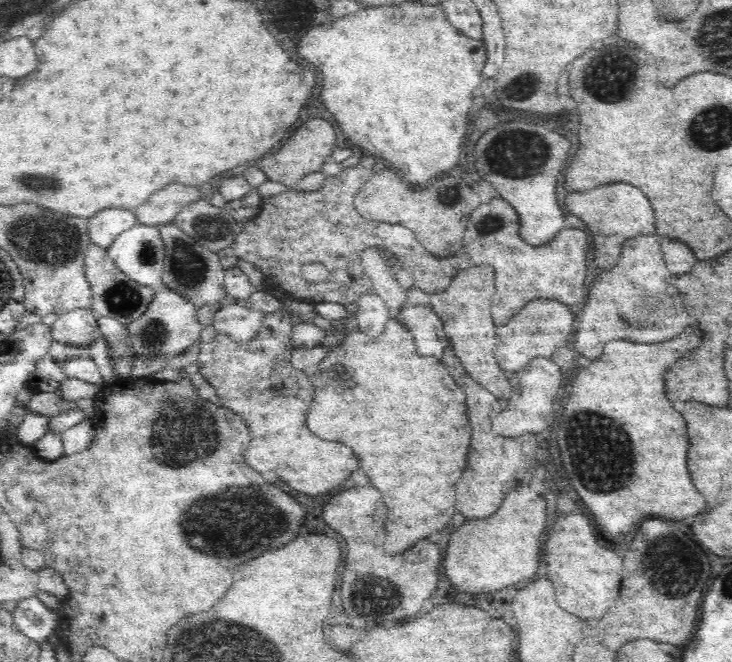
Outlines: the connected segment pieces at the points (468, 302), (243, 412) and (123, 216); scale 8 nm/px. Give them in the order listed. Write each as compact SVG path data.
M489 264L476 265L461 271L451 280L450 286L440 293L431 294L431 307L434 312L443 320L444 330L448 335L449 342L454 344L454 352L461 360L461 364L467 370L469 375L478 385L487 388L495 397L501 401L505 401L512 396L513 388L508 382L509 374L504 372L498 362L496 362L496 352L494 352L494 344L496 344L496 324L492 320L490 308L492 308L492 294L494 294L494 267Z
M285 309L263 314L262 324L258 332L248 341L234 340L232 336L218 333L211 341L201 343L197 363L199 372L205 380L216 388L220 396L220 404L226 408L234 408L246 420L252 432L252 444L246 450L246 462L258 472L278 472L284 482L288 482L294 490L302 494L324 494L338 484L342 484L354 470L360 470L360 460L348 446L332 444L314 436L306 426L306 412L314 400L314 383L311 377L306 376L304 370L294 368L291 356L294 352L292 342L294 323L292 314Z
M126 208L102 210L88 220L90 241L107 250L119 234L138 223L137 215L132 210L126 210Z

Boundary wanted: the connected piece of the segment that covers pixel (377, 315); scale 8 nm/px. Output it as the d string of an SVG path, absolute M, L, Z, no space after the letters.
M373 290L364 294L357 302L353 323L368 336L376 337L385 328L386 321L390 319L387 304L376 295Z

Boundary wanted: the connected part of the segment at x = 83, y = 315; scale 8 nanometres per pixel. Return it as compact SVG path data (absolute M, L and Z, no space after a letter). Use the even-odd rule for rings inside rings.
M84 307L60 313L51 326L52 338L62 344L88 346L101 336L97 319L91 309Z

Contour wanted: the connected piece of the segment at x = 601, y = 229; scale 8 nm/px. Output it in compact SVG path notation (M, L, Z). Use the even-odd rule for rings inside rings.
M606 184L588 192L574 192L565 198L564 207L583 220L590 229L594 237L594 260L599 271L609 271L616 266L626 240L639 235L658 236L652 204L644 196L644 192L640 192L632 184Z

